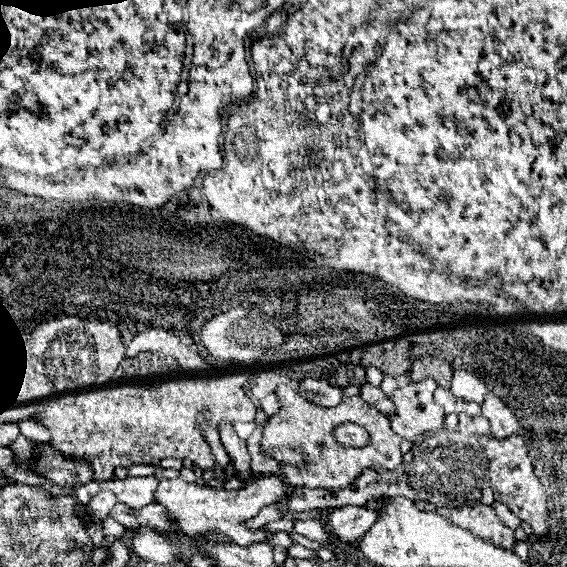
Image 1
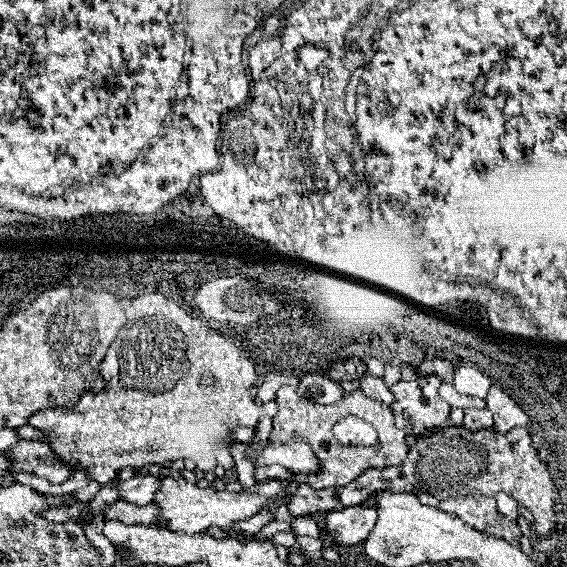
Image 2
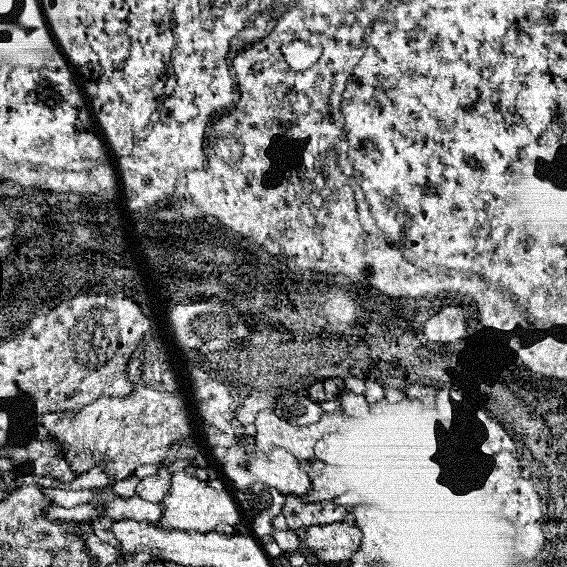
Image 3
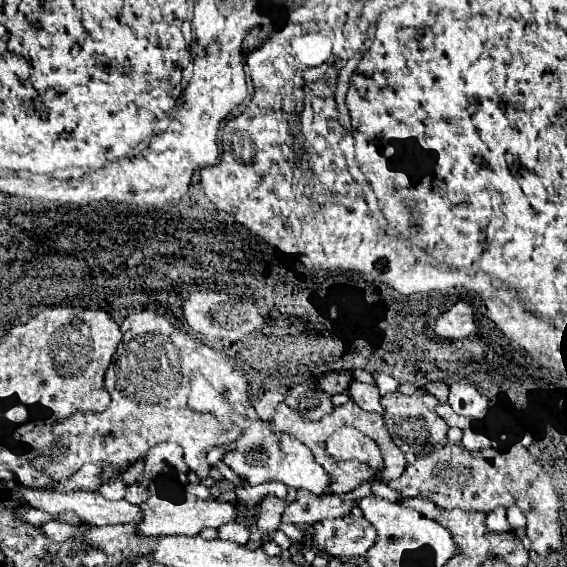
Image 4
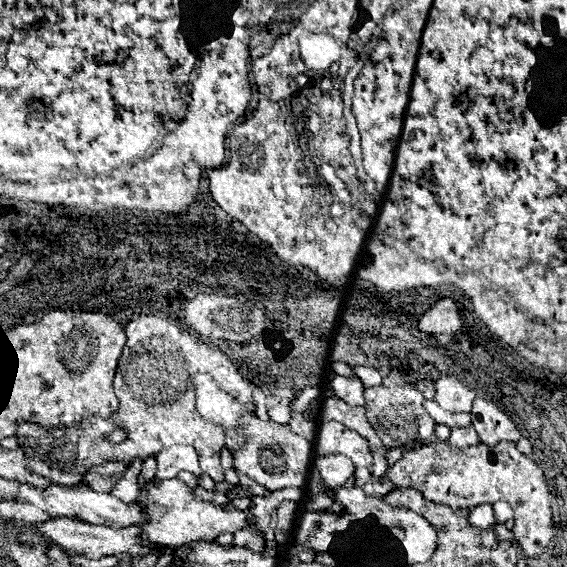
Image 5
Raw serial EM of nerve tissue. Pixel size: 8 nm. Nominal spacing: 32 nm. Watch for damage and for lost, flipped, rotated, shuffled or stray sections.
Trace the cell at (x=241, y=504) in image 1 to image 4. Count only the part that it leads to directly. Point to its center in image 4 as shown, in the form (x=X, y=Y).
(x=170, y=511)

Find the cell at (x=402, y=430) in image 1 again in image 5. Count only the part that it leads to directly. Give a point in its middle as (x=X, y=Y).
(x=397, y=413)

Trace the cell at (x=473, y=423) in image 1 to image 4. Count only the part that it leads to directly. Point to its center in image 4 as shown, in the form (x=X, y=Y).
(x=473, y=440)

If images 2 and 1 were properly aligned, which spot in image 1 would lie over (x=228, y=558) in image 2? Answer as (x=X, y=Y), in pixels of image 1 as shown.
(x=226, y=556)

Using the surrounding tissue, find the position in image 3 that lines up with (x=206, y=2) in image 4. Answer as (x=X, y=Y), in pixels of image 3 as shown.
(x=190, y=9)

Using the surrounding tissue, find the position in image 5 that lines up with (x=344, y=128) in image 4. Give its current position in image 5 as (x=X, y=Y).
(x=355, y=132)

